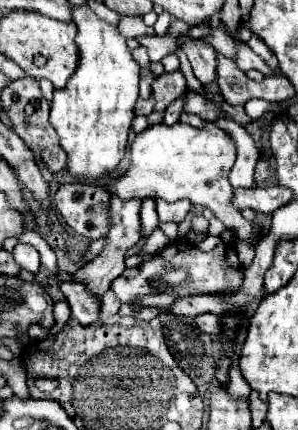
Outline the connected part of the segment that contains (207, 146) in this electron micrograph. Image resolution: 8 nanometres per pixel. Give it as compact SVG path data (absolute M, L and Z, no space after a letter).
M176 123L176 125L154 125L148 127L146 131L142 131L140 135L134 137L132 147L130 147L130 163L126 167L126 171L114 179L114 175L106 177L104 181L100 181L100 185L104 183L104 189L114 193L116 197L122 199L134 199L134 197L152 197L152 199L164 199L164 201L178 201L178 199L190 199L192 205L200 205L204 209L210 209L214 213L216 219L220 219L226 227L226 231L232 233L234 239L246 243L246 245L256 245L262 239L262 229L256 221L246 221L240 211L232 205L234 199L234 189L228 181L228 173L234 165L236 159L236 145L232 141L232 137L222 131L216 123L206 123L204 127L190 127L186 123Z

